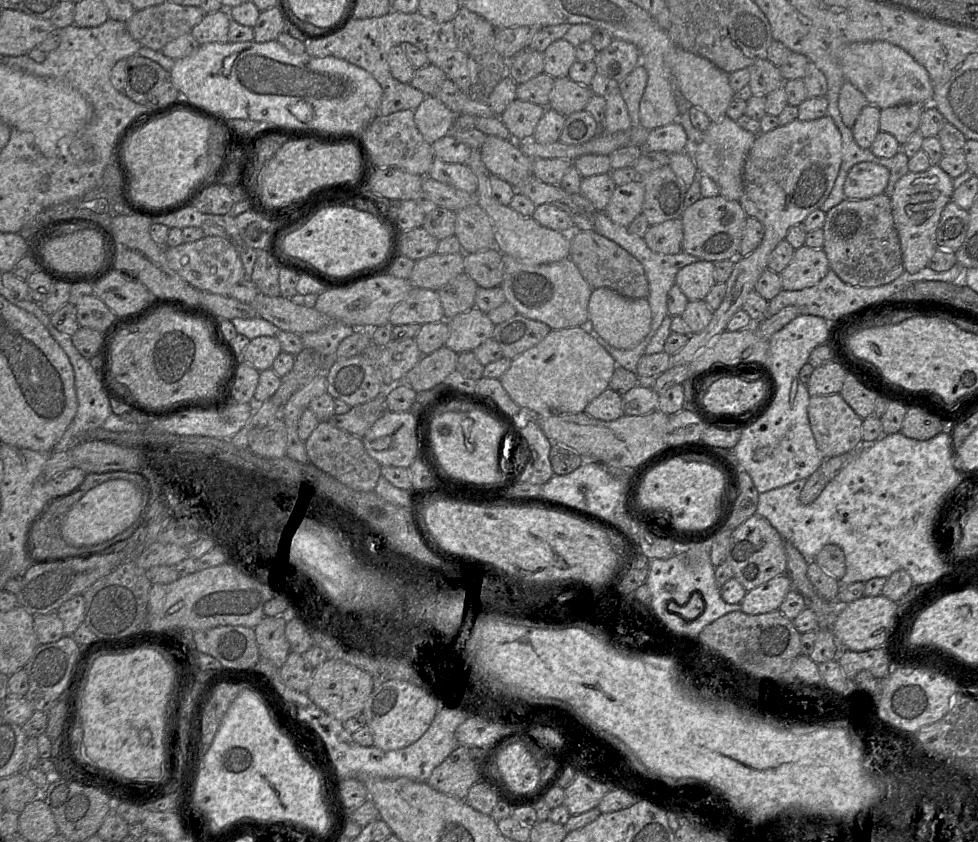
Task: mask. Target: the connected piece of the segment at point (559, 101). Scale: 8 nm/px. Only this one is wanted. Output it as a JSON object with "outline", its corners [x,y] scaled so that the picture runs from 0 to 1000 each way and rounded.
{"outline":[[[581,90],[569,93],[562,110],[561,127],[581,138],[598,131],[606,109],[601,101],[594,101]]]}

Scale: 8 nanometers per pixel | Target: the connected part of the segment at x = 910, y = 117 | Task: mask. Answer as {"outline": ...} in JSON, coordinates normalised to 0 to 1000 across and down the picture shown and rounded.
{"outline":[[[925,124],[900,132],[900,156],[912,160],[920,172],[940,152],[945,124]]]}

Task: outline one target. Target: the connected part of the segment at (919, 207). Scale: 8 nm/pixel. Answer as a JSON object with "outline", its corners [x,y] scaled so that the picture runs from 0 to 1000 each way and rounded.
{"outline":[[[953,196],[947,203],[929,203],[915,219],[910,233],[912,255],[920,285],[925,323],[936,325],[948,317],[957,296],[957,274],[965,246],[972,239],[973,211],[960,196]]]}

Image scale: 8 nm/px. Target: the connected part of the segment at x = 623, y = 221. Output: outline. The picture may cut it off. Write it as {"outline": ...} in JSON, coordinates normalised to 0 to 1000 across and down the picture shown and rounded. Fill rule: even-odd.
{"outline":[[[653,213],[630,221],[619,248],[630,266],[642,270],[657,251],[658,222]]]}

